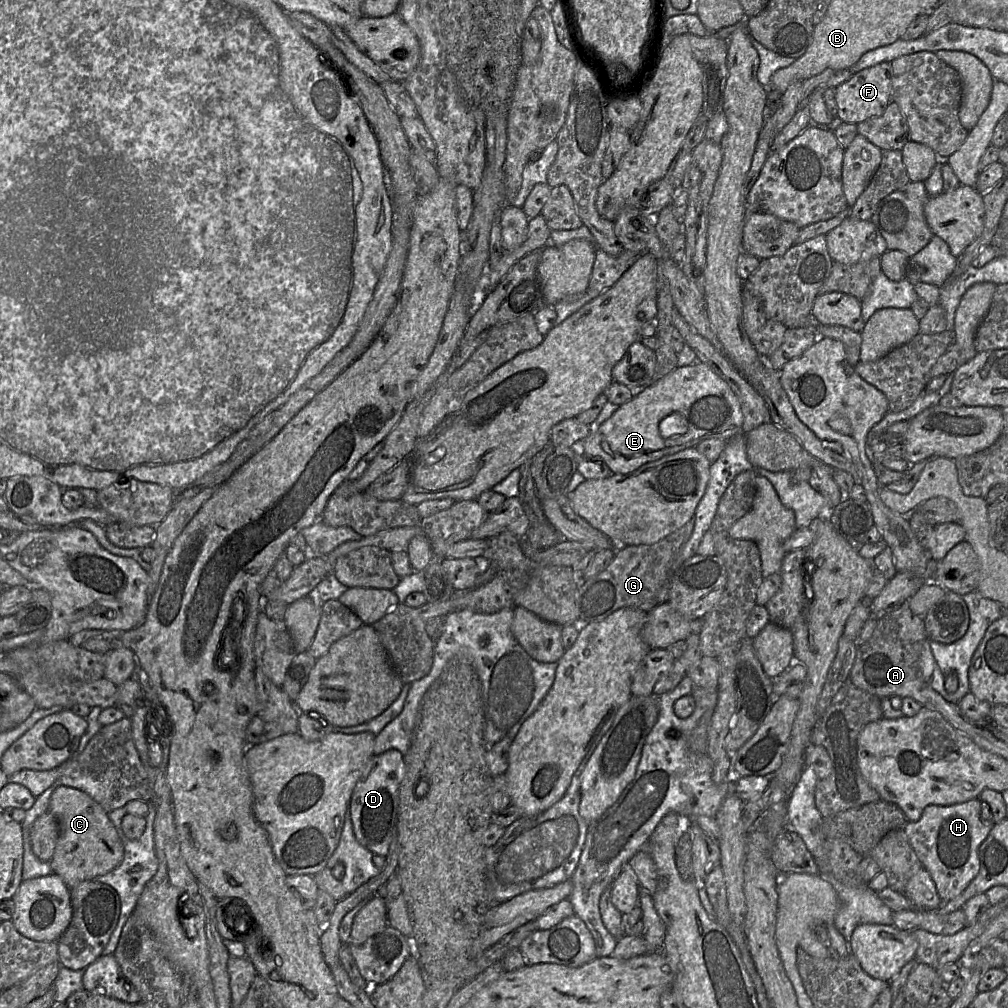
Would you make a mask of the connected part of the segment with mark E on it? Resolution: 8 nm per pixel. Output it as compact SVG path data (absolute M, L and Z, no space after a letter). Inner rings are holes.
M696 361L689 366L676 367L658 381L635 391L632 399L620 405L601 425L594 427L589 436L578 445L578 448L584 454L602 459L613 474L628 474L643 464L687 448L696 447L700 442L709 438L728 441L742 432L743 420L740 402L728 383L708 365ZM671 414L679 414L684 419L686 431L681 435L664 438L660 434L659 424Z

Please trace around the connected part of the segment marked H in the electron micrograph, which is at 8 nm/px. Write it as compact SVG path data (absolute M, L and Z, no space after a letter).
M976 798L948 806L929 805L919 820L909 821L903 827L910 845L930 873L942 900L959 896L979 872L978 849L994 825L991 818L982 818L981 802Z

